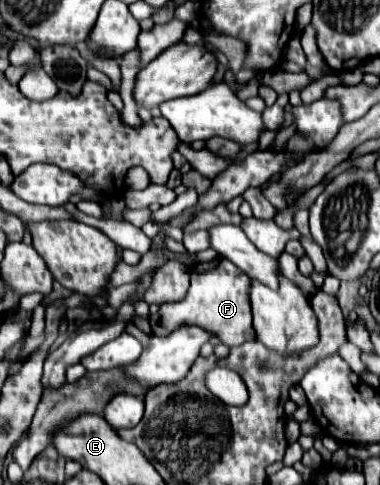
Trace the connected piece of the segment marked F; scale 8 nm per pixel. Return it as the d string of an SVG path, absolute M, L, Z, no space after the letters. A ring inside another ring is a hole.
M215 258L213 261L198 263L191 270L191 288L187 296L179 302L161 304L159 312L149 318L153 334L167 336L173 330L181 328L181 324L197 324L213 332L223 344L239 346L247 340L255 340L253 324L251 324L251 306L249 306L249 286L251 278L241 272L233 262L225 258Z

